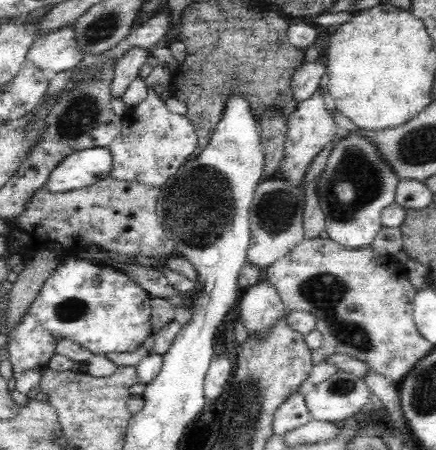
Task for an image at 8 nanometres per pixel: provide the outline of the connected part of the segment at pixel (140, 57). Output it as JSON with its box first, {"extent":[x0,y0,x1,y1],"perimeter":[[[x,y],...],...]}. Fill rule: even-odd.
{"extent":[112,46,152,99],"perimeter":[[[132,46],[126,51],[116,66],[112,84],[113,99],[126,92],[129,84],[137,78],[140,68],[148,63],[150,56],[152,56],[150,50],[140,46]]]}

